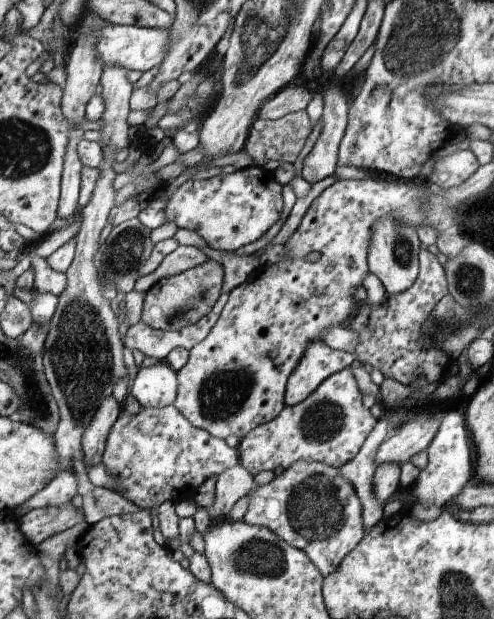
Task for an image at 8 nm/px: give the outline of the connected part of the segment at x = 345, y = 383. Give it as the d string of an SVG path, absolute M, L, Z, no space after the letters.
M351 367L335 372L327 376L325 381L314 389L301 403L289 406L286 405L271 422L257 426L255 430L247 434L238 443L238 450L241 456L241 465L248 473L255 477L261 471L270 469L274 471L279 465L284 471L289 469L297 460L309 460L310 462L323 462L333 467L340 468L344 463L351 462L361 447L367 441L369 434L376 427L378 419L375 419L361 401L359 385L355 383L356 376L353 375Z

